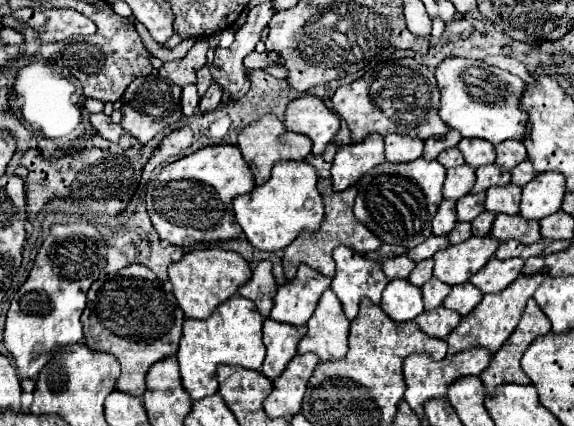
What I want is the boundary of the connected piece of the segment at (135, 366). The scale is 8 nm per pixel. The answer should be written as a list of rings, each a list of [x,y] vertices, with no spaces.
[[[130,264],[114,274],[100,276],[92,284],[92,288],[88,290],[88,304],[82,314],[82,324],[84,324],[84,344],[92,350],[112,354],[120,362],[122,374],[116,380],[116,388],[122,390],[124,394],[140,398],[146,390],[144,376],[150,370],[150,366],[156,364],[158,360],[176,356],[178,342],[182,336],[184,314],[182,314],[174,294],[170,290],[166,290],[166,286],[156,278],[156,274],[150,268],[146,268],[142,264]]]

